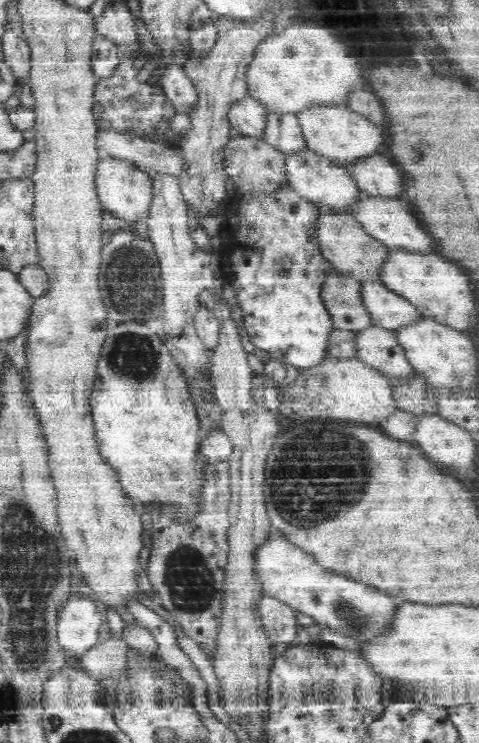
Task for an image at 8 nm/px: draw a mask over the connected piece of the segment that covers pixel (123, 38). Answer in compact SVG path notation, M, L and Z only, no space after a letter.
M119 2L104 8L102 14L96 18L95 30L98 36L113 40L118 46L137 40L133 15L126 5Z

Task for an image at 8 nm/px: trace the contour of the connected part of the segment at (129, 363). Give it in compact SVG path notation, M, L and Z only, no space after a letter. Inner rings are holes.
M132 321L106 325L106 336L95 361L96 380L89 400L100 456L114 469L123 494L139 511L150 507L155 518L165 512L175 526L182 526L201 514L205 474L210 464L201 452L203 433L194 405L195 393L184 369L170 357L164 340L150 333L145 324Z

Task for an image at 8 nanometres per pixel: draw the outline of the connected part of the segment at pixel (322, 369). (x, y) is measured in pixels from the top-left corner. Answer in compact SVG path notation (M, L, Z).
M326 357L320 364L303 370L291 384L278 412L291 419L328 417L346 418L354 422L376 424L390 416L397 408L393 395L393 381L382 371L357 357L351 359Z

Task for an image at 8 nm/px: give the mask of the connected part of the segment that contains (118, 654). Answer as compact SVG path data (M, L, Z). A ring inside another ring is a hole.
M110 638L90 648L86 655L79 658L79 666L94 677L101 676L101 680L110 676L120 680L128 648L124 640Z

